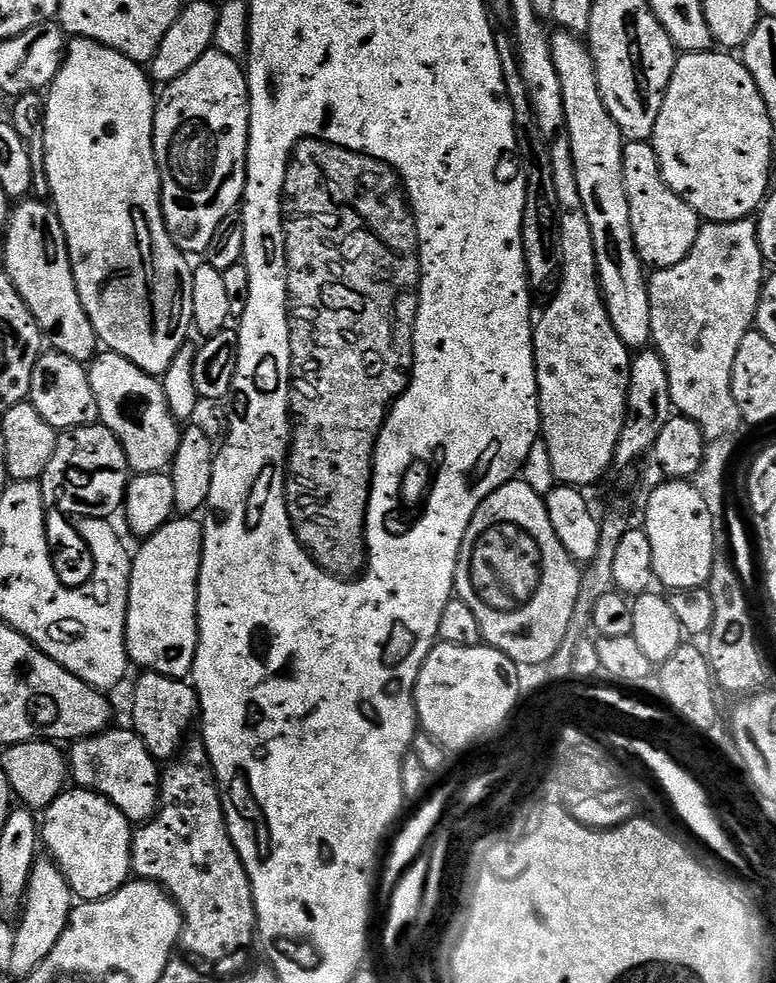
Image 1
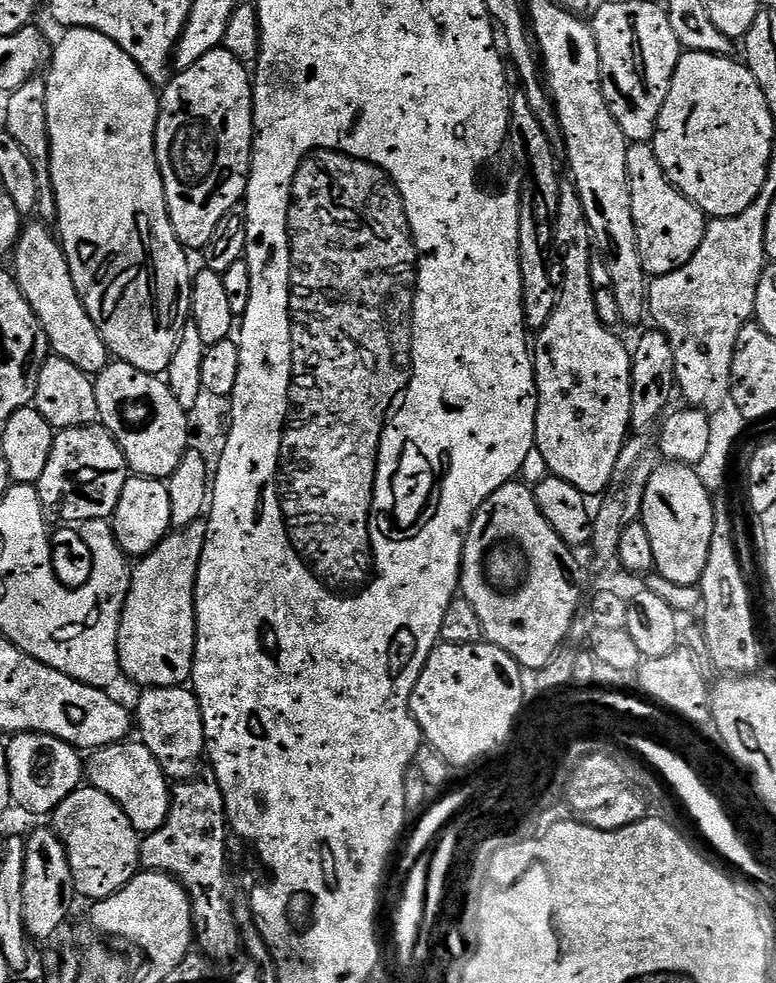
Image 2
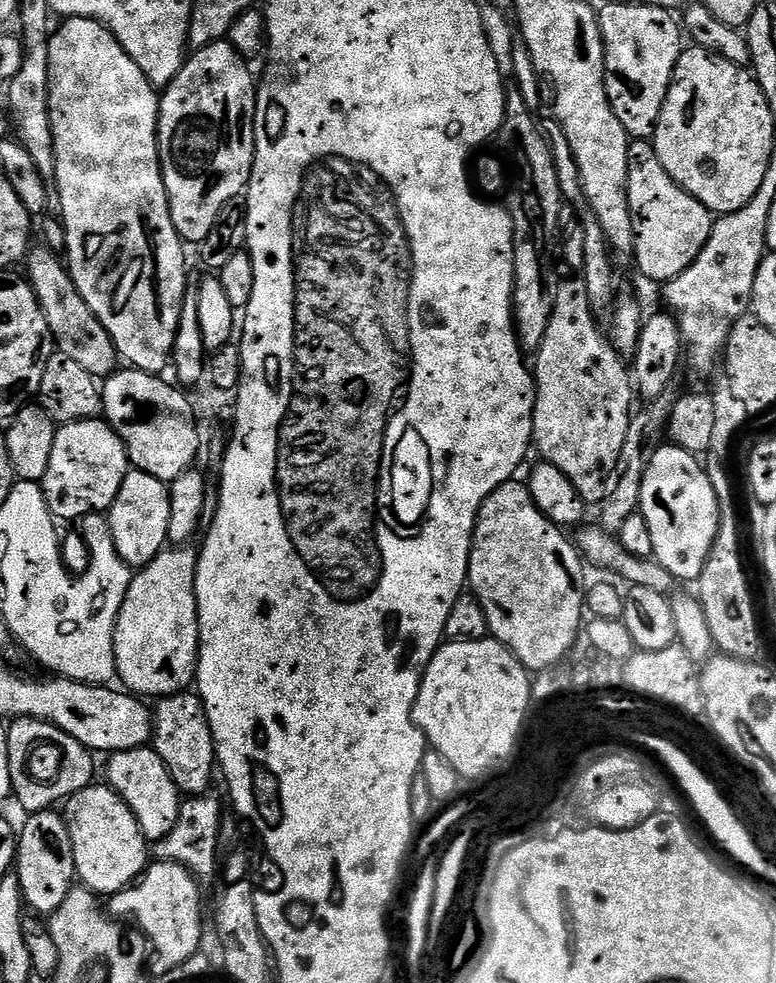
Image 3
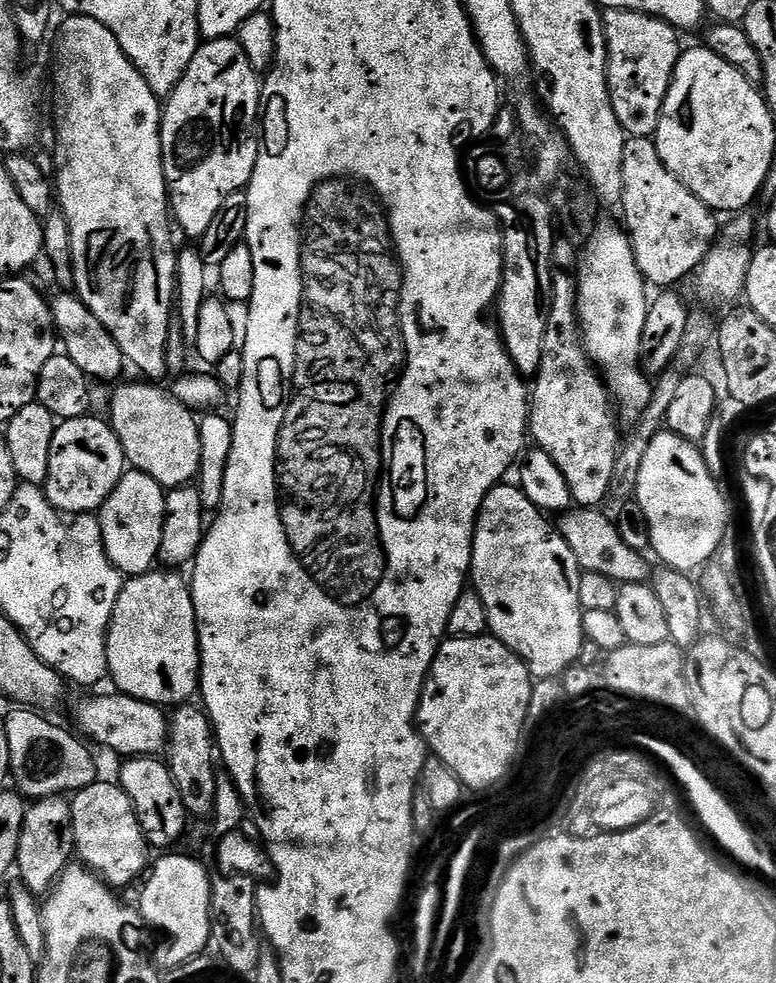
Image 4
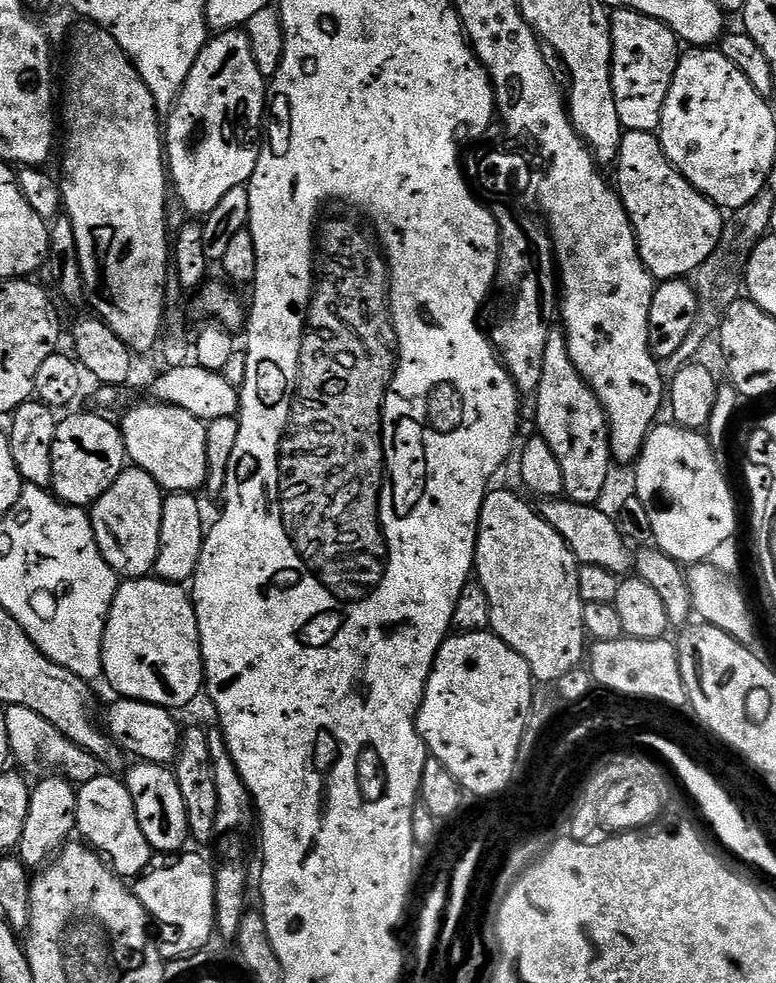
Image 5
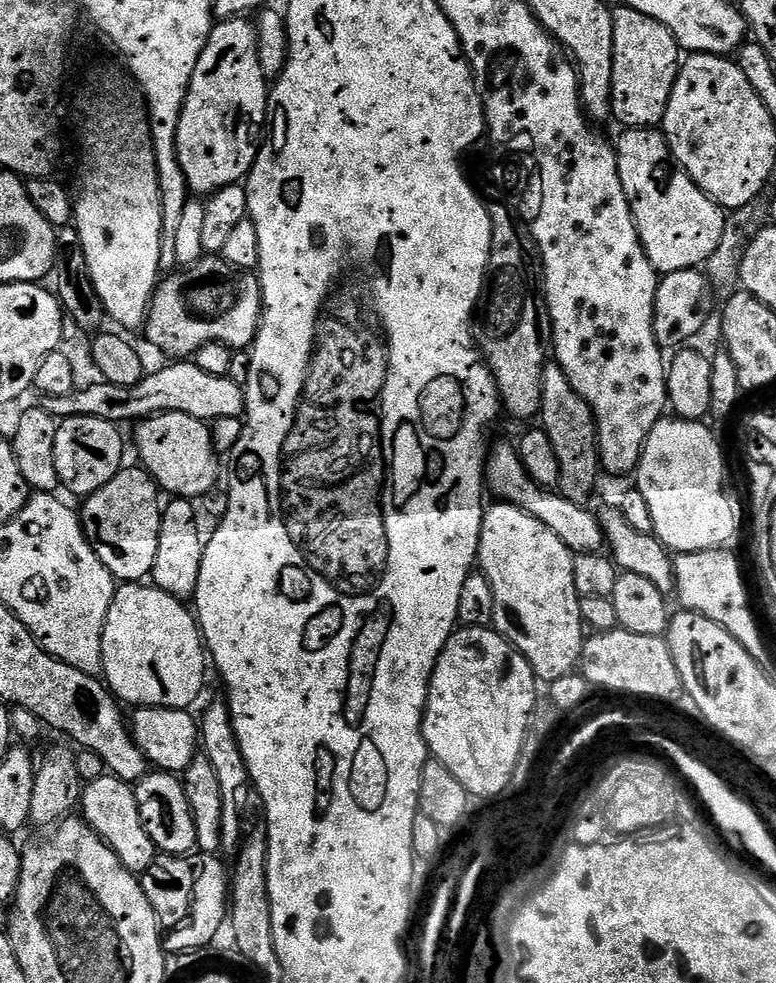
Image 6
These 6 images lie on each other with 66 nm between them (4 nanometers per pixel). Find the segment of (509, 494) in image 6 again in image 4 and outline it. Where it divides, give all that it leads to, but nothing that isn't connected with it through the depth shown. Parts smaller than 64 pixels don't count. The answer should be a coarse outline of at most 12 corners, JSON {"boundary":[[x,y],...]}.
{"boundary":[[573,507],[558,531],[578,566],[617,585],[649,579],[648,556],[622,542],[616,521]]}

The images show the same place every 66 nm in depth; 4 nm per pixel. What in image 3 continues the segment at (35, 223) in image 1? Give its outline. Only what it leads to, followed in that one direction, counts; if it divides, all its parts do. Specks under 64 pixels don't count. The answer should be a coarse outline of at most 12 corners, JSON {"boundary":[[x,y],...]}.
{"boundary":[[45,246],[27,257],[55,347],[97,378],[117,371],[110,334]]}

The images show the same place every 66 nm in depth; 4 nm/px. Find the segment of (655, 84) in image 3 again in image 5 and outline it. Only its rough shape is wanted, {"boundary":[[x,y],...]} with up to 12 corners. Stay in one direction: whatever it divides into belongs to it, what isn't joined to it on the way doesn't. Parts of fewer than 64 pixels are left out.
{"boundary":[[610,19],[621,129],[656,132],[682,55],[661,20]]}

